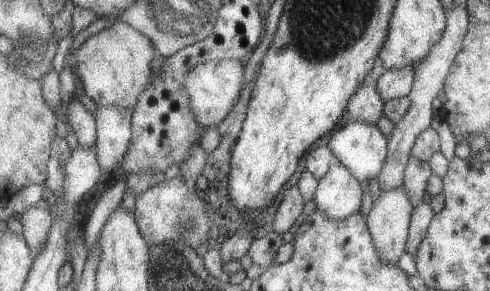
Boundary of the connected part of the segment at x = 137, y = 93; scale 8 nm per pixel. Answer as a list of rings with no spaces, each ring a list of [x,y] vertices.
[[[116,20],[109,28],[99,33],[92,32],[92,35],[80,48],[66,56],[65,62],[71,67],[74,75],[80,78],[84,93],[98,107],[121,106],[133,110],[139,103],[141,94],[149,87],[149,77],[153,75],[153,59],[155,59],[156,47],[149,36],[136,30],[132,25]]]

